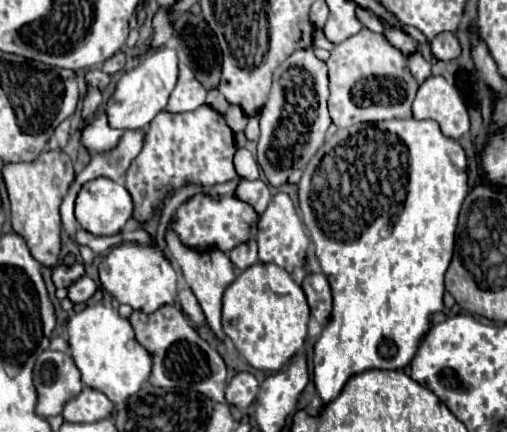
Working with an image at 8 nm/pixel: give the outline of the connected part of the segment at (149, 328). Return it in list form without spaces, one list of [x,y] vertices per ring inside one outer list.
[[[175,305],[161,307],[159,311],[147,315],[141,311],[133,311],[129,317],[137,341],[151,353],[153,371],[151,371],[151,385],[155,387],[183,387],[195,389],[215,403],[225,403],[225,381],[227,369],[221,355],[211,349],[211,345],[199,337],[199,333],[189,325],[185,313]]]

